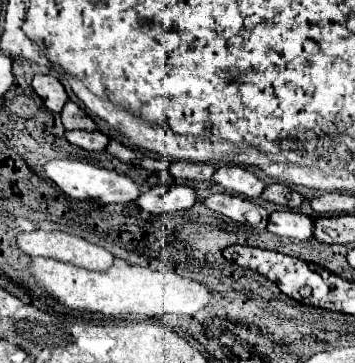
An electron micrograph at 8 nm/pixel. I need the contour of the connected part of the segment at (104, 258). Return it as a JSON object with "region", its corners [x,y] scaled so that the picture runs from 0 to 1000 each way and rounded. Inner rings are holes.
{"region":[[[183,636],[54,642],[48,680],[82,708],[138,708],[251,747],[301,747],[318,730],[318,702],[301,686]]]}

